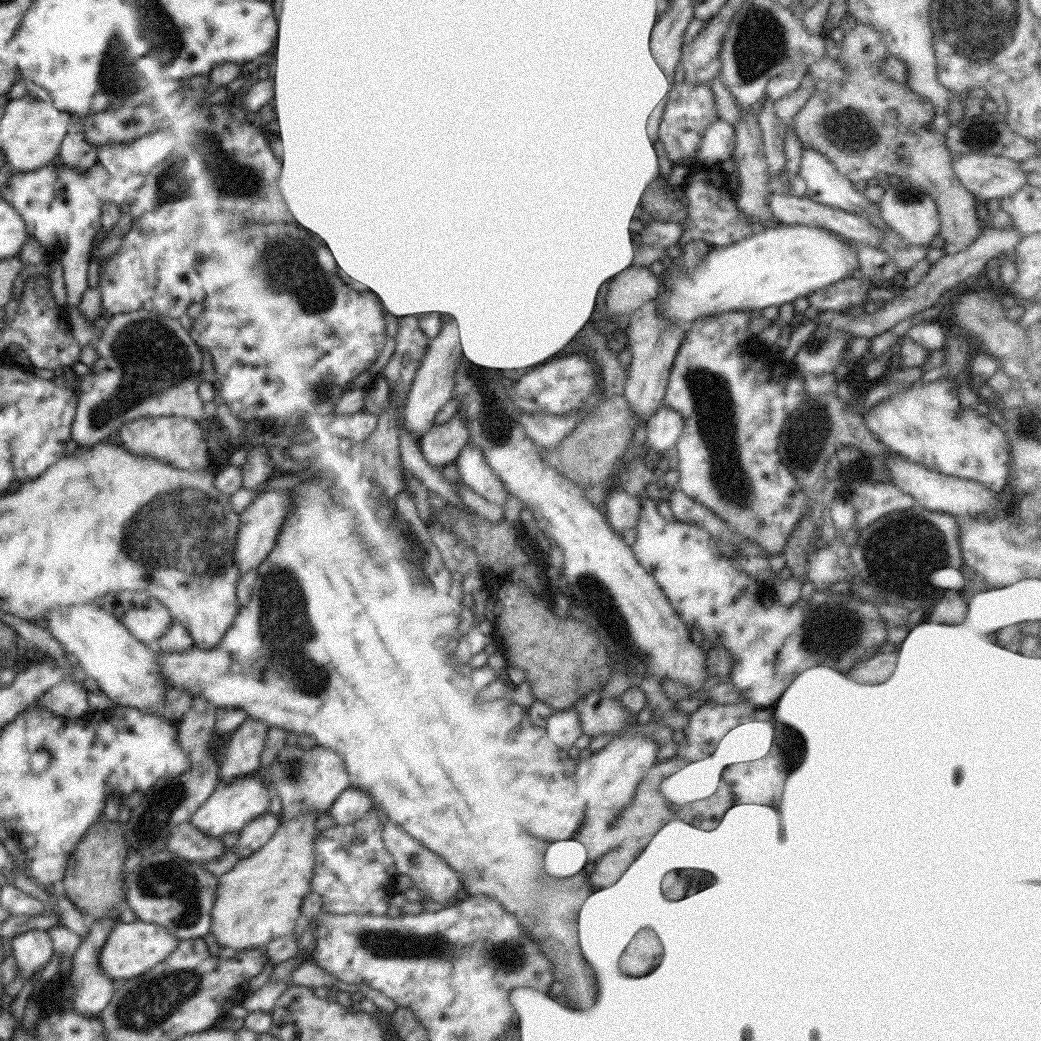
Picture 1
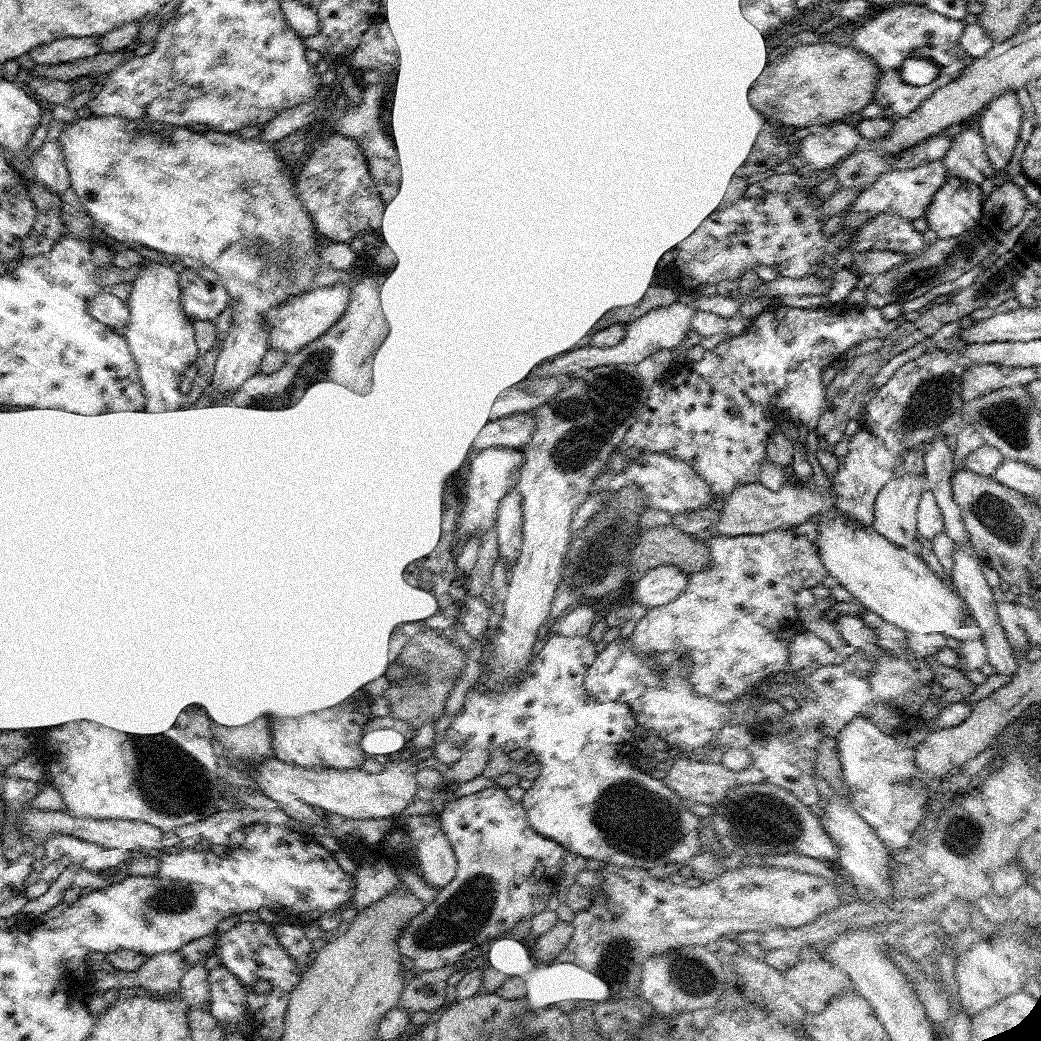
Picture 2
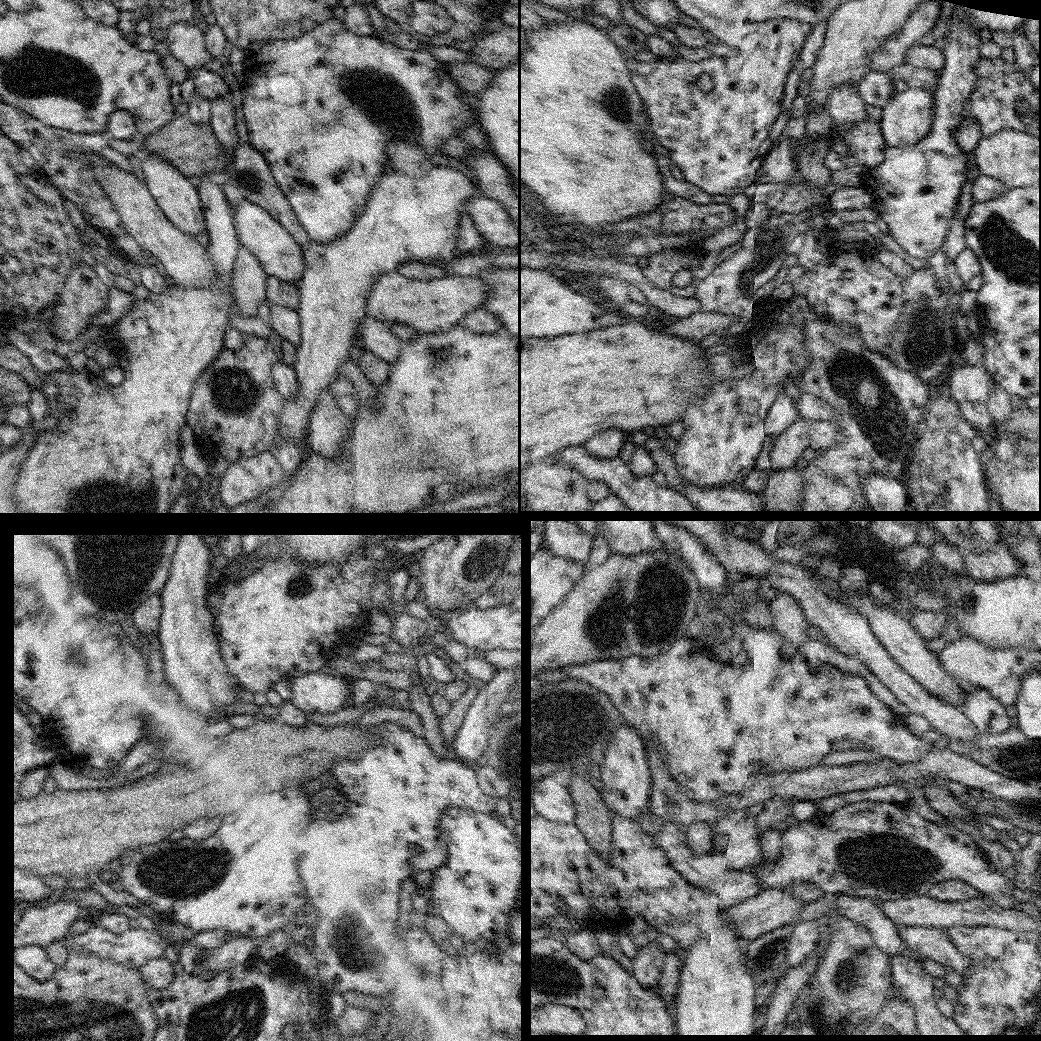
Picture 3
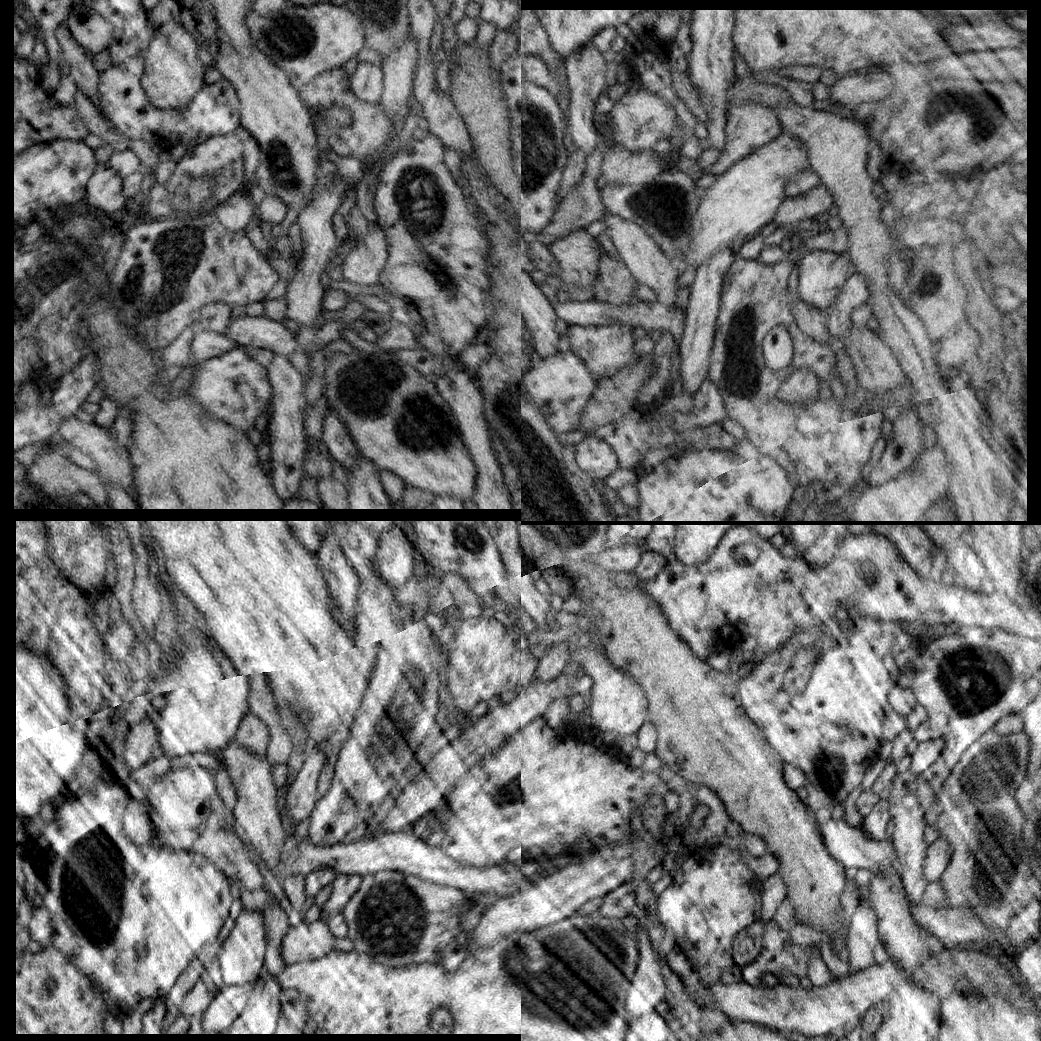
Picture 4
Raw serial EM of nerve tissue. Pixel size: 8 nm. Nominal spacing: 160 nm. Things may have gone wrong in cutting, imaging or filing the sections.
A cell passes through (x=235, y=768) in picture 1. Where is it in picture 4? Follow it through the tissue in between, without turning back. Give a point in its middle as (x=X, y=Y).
(x=301, y=798)

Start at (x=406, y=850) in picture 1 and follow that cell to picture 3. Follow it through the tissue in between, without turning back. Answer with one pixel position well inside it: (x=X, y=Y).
(x=246, y=481)

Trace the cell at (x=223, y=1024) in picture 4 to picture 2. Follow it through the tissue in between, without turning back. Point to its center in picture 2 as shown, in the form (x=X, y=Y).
(x=115, y=745)

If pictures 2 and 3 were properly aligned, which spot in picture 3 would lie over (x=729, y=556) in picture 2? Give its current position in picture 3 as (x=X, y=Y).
(x=612, y=838)

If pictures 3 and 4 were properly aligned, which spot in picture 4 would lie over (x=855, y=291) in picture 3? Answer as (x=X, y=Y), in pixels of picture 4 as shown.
(x=54, y=341)

